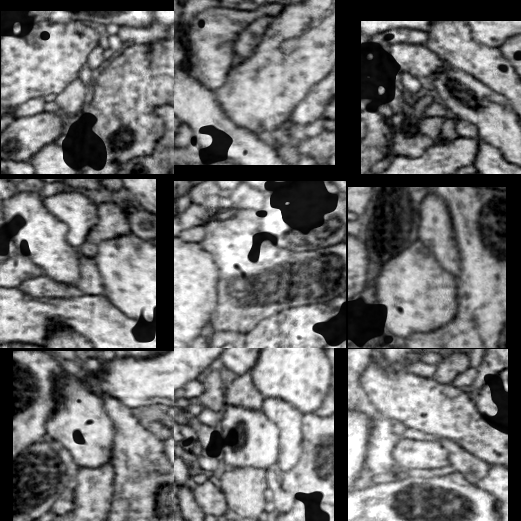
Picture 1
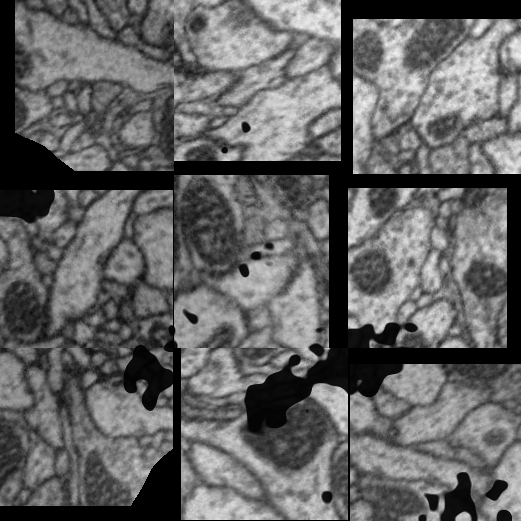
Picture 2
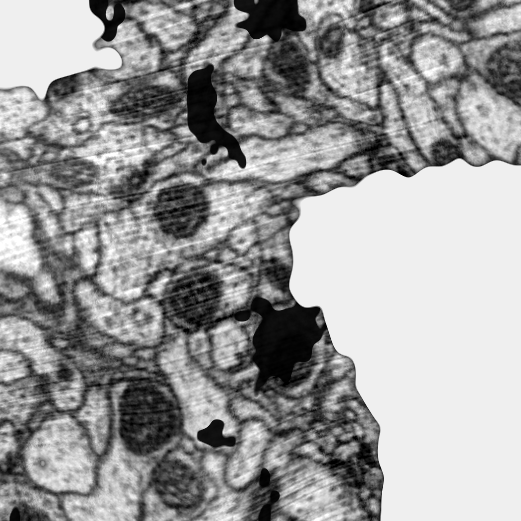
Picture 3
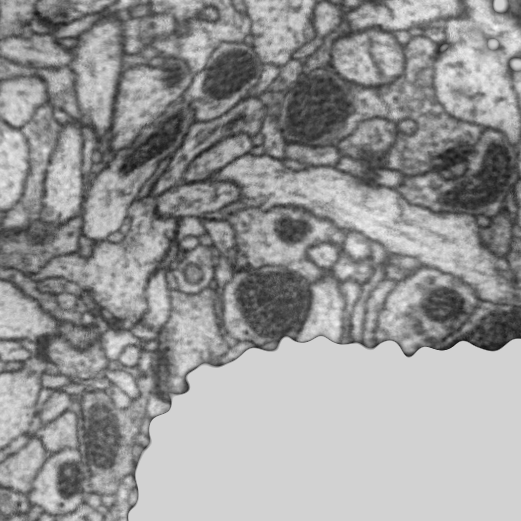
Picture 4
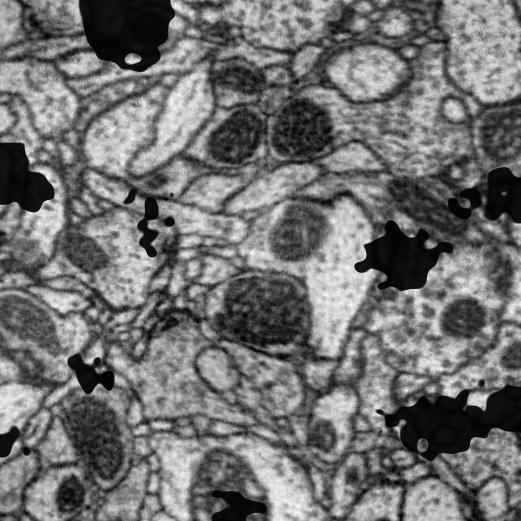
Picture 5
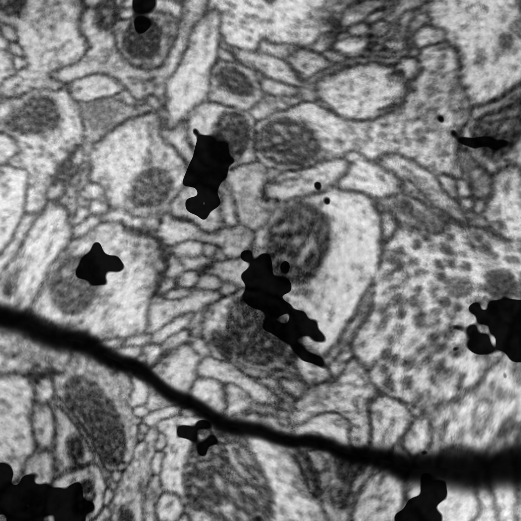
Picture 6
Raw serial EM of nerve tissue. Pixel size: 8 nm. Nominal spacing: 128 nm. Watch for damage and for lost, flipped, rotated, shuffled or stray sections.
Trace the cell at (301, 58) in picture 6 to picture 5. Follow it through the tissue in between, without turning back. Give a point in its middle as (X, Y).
(305, 60)

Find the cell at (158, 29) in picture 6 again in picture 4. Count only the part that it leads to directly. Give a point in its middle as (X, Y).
(141, 31)

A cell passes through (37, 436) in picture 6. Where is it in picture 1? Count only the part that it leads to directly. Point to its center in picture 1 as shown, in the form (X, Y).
(244, 355)

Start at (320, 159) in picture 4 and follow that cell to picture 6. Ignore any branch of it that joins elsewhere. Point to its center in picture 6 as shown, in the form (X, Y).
(366, 177)

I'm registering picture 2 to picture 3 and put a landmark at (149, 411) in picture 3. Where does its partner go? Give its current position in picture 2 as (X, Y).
(288, 435)

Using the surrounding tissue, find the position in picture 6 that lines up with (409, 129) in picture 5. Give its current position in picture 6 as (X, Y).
(402, 140)

